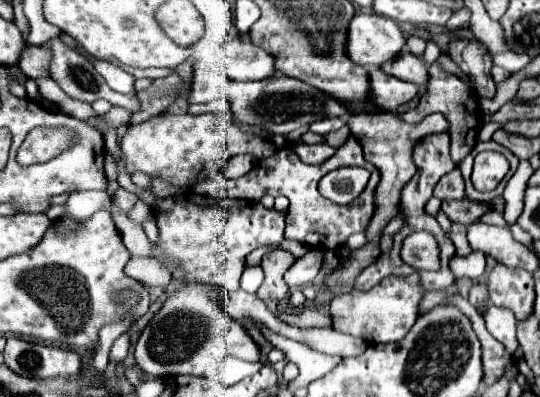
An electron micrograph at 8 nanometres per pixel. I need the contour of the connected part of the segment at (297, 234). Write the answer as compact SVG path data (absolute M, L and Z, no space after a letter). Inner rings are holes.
M349 135L347 141L335 151L335 155L321 165L303 163L295 155L295 151L291 151L289 147L277 149L277 155L273 155L265 161L257 161L247 175L243 175L235 181L229 181L227 183L227 193L223 193L223 197L259 201L263 195L285 195L289 199L285 228L287 239L303 241L303 245L309 245L309 247L319 247L321 245L323 249L339 249L341 245L345 245L345 239L349 235L367 229L367 225L369 225L369 221L375 213L375 189L377 189L377 185L379 185L379 169L365 161L361 143L357 141L355 135ZM287 157L289 157L289 161L287 161ZM341 165L359 165L359 167L365 167L365 169L371 171L371 179L369 179L369 185L367 185L365 193L349 205L331 203L329 199L325 199L317 191L317 181L327 171L337 169Z

